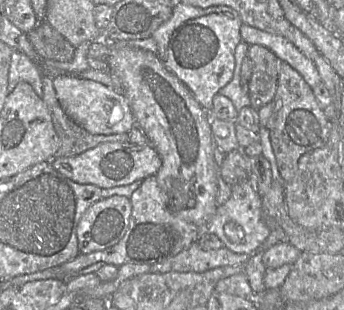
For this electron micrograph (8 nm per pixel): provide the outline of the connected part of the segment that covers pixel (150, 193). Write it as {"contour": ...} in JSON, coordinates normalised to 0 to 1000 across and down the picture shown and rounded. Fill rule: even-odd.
{"contour":[[[453,568],[416,577],[413,594],[381,629],[384,684],[375,729],[343,784],[305,806],[259,819],[233,816],[221,832],[183,848],[174,865],[198,897],[279,845],[349,861],[369,848],[456,852],[471,848],[526,810],[549,800],[561,784],[576,784],[596,752],[596,729],[576,729],[506,697],[480,661],[480,626],[468,613]]]}

